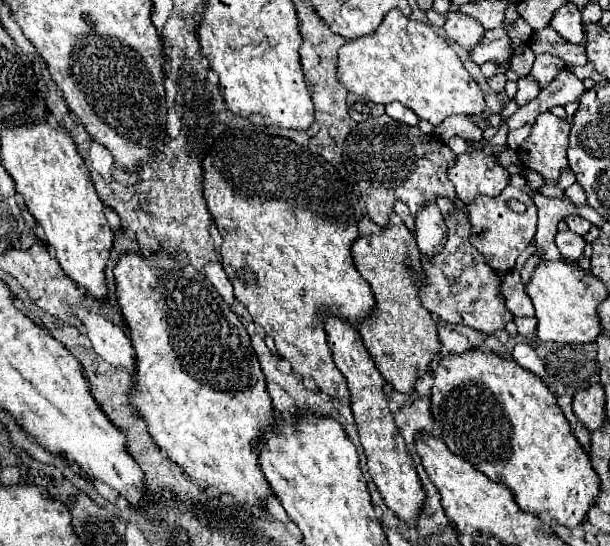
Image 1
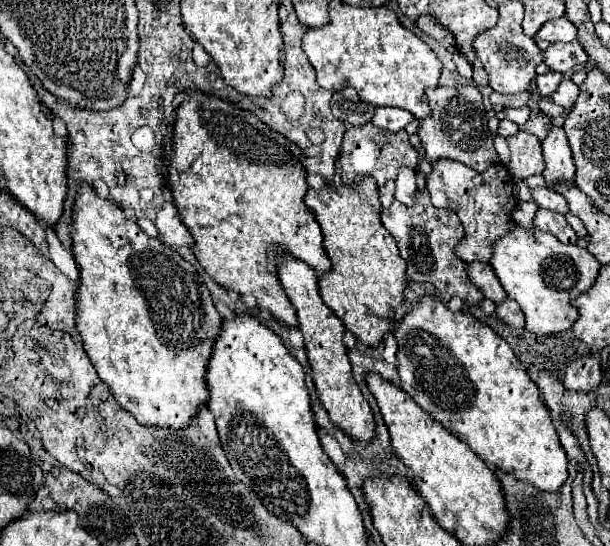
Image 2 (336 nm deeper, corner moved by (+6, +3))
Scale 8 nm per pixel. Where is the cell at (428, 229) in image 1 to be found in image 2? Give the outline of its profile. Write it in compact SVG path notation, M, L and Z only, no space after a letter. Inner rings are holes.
M400 169L396 179L396 199L404 205L414 205L414 193L416 193L416 171L414 169Z

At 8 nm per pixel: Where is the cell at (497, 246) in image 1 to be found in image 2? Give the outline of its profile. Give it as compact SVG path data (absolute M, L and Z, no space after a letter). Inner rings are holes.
M436 161L432 173L426 179L430 199L436 207L454 211L464 225L464 239L458 243L456 253L464 263L490 261L494 243L504 237L512 227L512 209L516 207L514 183L504 165L494 165L484 173L478 173L456 161Z

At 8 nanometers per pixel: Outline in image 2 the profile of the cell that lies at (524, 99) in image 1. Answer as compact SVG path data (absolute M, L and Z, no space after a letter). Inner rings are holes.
M548 71L544 75L534 77L534 83L542 95L552 95L560 81L562 81L562 73L558 73L558 71Z

